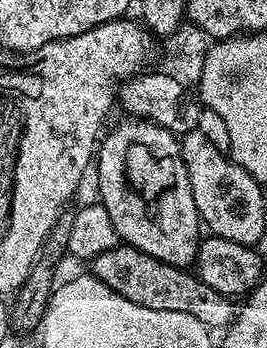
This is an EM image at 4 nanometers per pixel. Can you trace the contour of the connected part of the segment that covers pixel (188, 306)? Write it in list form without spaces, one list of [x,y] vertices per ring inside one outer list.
[[[118,244],[110,251],[102,251],[102,255],[93,257],[90,262],[91,276],[98,278],[110,291],[122,295],[122,299],[130,299],[130,303],[150,307],[154,311],[182,311],[182,315],[194,315],[201,326],[212,329],[227,330],[234,318],[234,305],[223,293],[214,291],[214,287],[206,287],[195,272],[179,269],[170,263],[162,263],[162,259],[154,259],[154,255],[146,255],[146,251],[138,251],[126,244]]]

